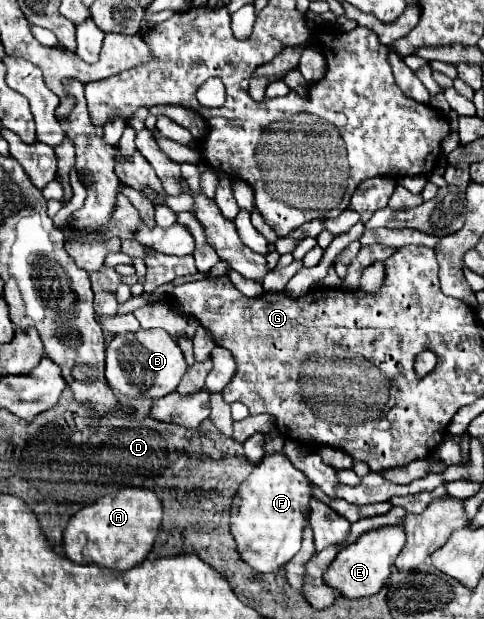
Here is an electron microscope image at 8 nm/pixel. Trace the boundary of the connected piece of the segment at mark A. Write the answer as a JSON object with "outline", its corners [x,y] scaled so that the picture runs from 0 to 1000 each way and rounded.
{"outline":[[[256,784],[149,832],[132,855],[132,897],[169,913],[194,906],[240,922],[281,916],[281,910],[293,910],[318,884],[335,829],[339,816],[322,790]]]}

